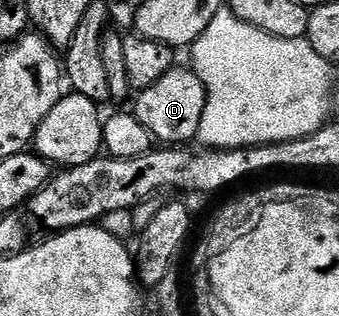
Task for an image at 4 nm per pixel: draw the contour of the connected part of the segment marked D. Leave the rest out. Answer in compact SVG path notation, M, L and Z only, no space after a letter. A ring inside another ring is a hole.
M175 67L160 75L160 79L152 83L152 87L141 90L133 101L134 117L140 119L144 127L148 127L150 136L155 142L166 147L182 147L193 142L200 131L206 106L206 88L193 68Z

